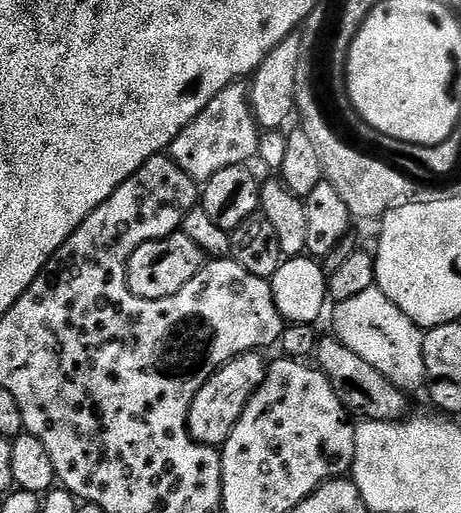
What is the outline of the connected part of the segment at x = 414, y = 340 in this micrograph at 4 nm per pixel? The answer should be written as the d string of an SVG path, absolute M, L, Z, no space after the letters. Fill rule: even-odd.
M377 285L368 288L368 292L360 292L360 296L352 296L352 300L344 300L337 303L334 309L333 337L339 338L345 346L352 348L360 360L368 360L380 376L387 378L393 386L397 386L403 392L423 389L426 381L426 369L424 368L424 330L414 321Z

